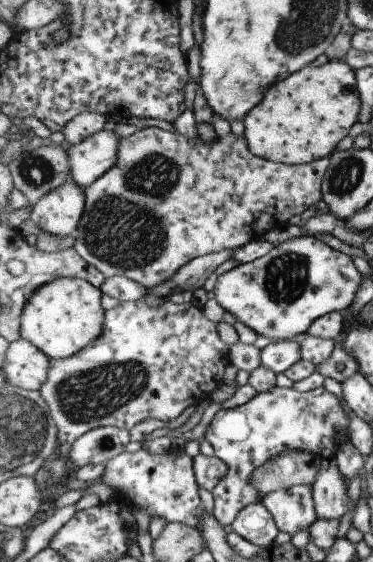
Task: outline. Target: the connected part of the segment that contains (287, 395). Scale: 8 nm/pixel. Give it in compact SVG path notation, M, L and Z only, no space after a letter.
M294 386L277 387L264 393L257 393L250 401L234 409L220 409L207 426L203 436L212 446L213 455L227 464L225 478L213 488L212 513L221 521L221 525L233 524L243 508L262 502L264 496L252 484L253 473L268 460L288 450L303 449L323 457L335 457L338 452L338 440L348 434L348 422L351 415L340 398L329 392L324 386L302 393Z

